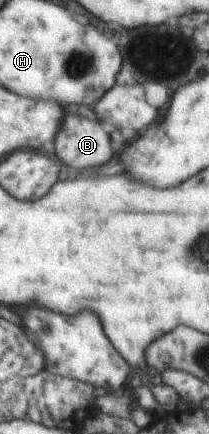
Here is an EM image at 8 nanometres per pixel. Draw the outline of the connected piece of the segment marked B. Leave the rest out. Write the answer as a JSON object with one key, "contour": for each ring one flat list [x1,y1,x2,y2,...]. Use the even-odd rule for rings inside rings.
{"contour":[[75,113,65,115,53,142,54,157,59,156,73,168,101,166,113,156,108,128,97,119,89,120]]}

